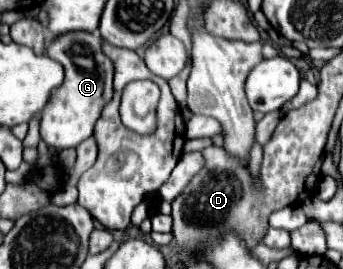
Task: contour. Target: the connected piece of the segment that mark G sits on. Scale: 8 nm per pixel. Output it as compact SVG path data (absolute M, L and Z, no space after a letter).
M64 34L64 38L56 38L46 48L46 54L64 66L66 78L52 94L52 102L48 102L48 110L44 110L40 118L40 138L54 150L62 152L68 148L76 148L80 142L94 134L94 126L104 110L104 106L112 100L112 62L100 54L102 38L98 34Z

